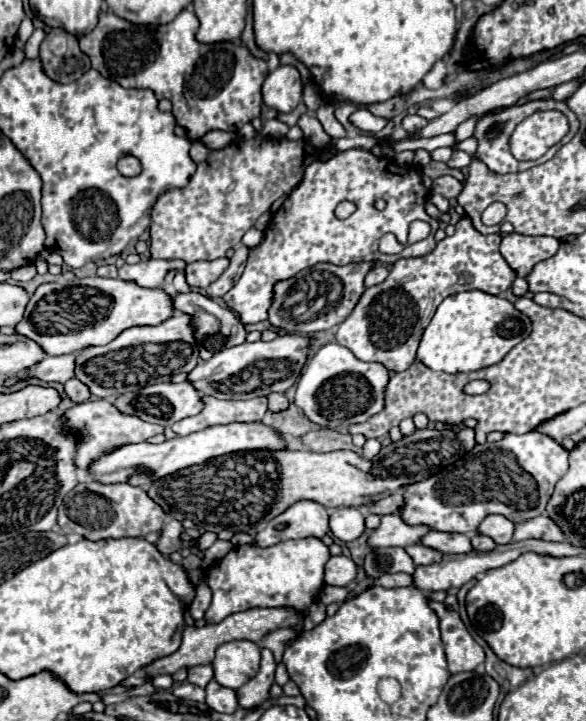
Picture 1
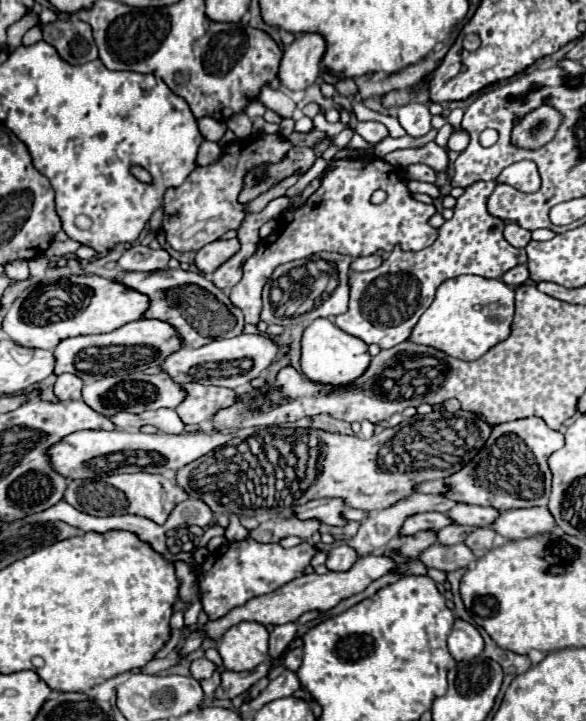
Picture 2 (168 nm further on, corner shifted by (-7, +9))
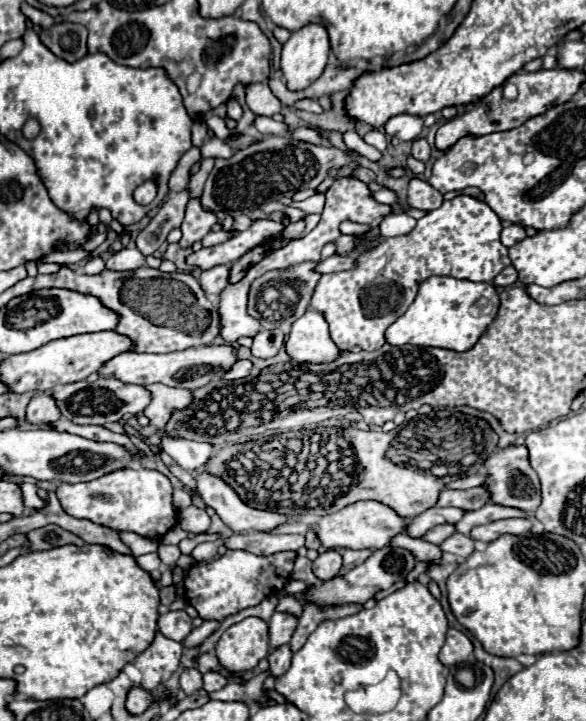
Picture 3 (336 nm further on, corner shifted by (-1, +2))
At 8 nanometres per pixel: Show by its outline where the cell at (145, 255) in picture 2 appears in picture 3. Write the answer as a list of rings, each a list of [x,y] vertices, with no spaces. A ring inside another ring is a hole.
[[[122,248],[120,252],[112,254],[106,260],[108,270],[120,270],[120,272],[136,270],[136,268],[142,268],[144,264],[146,264],[146,256],[138,248]]]

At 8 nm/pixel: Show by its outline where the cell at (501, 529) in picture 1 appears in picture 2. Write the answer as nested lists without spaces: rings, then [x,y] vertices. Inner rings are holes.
[[[456,503],[446,517],[450,517],[454,523],[460,525],[476,525],[476,527],[490,527],[490,523],[500,513],[494,511],[494,507],[480,507],[480,505],[468,505],[468,503]]]

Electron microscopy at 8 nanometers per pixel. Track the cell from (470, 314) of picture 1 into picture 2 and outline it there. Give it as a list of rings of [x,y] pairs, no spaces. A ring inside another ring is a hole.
[[[460,275],[446,279],[434,295],[430,307],[422,313],[412,327],[410,341],[430,345],[438,351],[446,351],[456,359],[474,361],[482,357],[494,343],[510,335],[510,323],[514,317],[514,289],[500,279],[486,279],[478,275]]]

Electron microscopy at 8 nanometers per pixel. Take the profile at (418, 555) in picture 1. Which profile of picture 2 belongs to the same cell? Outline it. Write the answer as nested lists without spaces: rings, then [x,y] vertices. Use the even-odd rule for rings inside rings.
[[[448,525],[444,529],[438,531],[438,541],[442,545],[456,545],[456,543],[462,543],[470,533],[474,531],[474,527],[468,527],[468,525]]]

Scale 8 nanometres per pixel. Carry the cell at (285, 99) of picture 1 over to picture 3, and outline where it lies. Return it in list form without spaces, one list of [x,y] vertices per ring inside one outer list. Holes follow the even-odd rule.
[[[308,24],[288,38],[282,46],[280,70],[288,90],[308,88],[322,72],[328,62],[330,42],[328,32],[320,24]]]

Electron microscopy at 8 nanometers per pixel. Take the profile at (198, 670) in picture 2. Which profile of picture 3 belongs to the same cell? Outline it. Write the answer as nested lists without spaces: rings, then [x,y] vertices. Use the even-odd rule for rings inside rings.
[[[186,668],[180,674],[180,688],[184,694],[194,694],[202,690],[202,674],[198,668]]]

